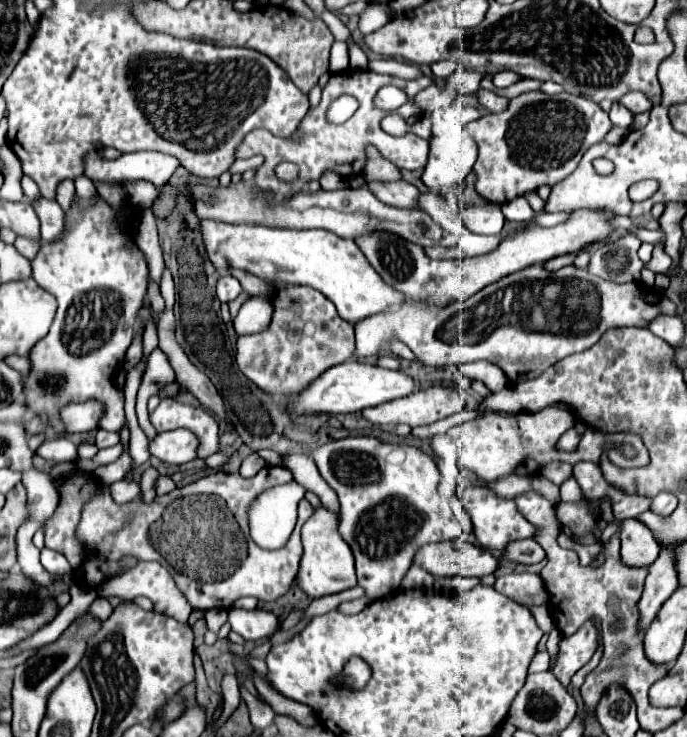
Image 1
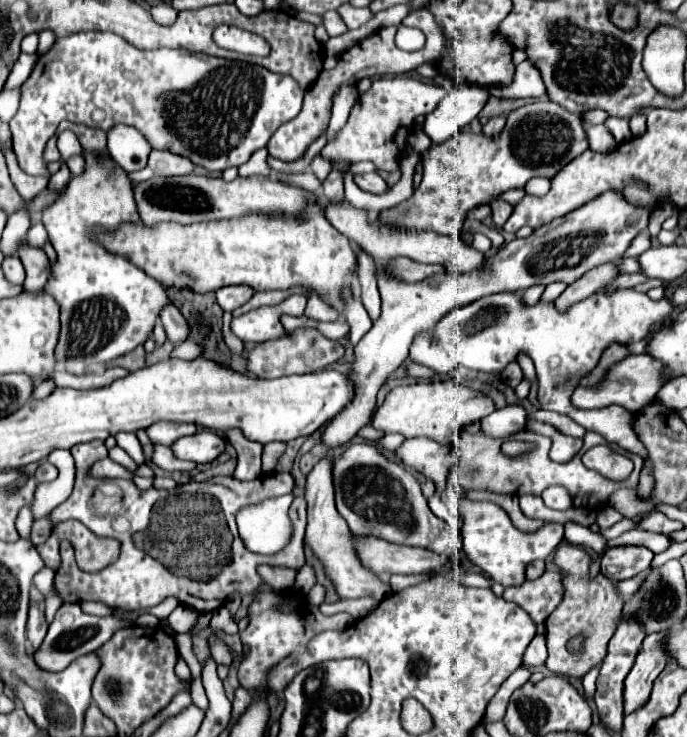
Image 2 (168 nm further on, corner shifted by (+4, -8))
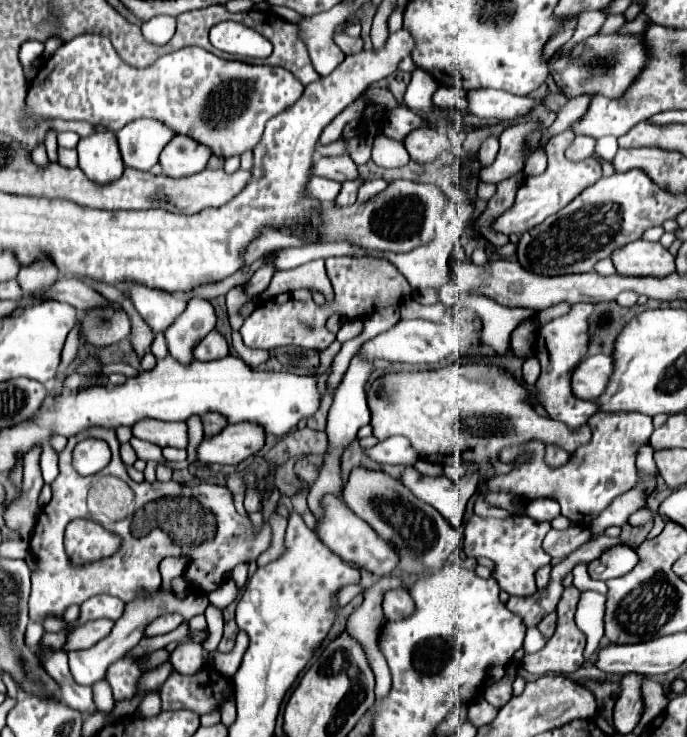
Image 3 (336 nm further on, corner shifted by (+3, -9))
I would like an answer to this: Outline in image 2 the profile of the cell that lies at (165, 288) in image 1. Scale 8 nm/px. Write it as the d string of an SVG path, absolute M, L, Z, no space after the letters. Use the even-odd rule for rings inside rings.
M167 305L161 313L161 323L165 327L165 333L167 333L167 339L173 343L173 345L179 345L183 343L187 337L189 337L189 325L187 325L187 319L181 315L181 311L175 307L175 305Z

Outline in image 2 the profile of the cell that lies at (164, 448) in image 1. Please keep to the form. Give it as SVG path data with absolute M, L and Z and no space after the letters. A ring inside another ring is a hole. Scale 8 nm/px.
M201 431L189 437L181 437L173 443L173 453L179 459L195 461L195 463L211 463L225 451L227 439L213 433L213 431Z

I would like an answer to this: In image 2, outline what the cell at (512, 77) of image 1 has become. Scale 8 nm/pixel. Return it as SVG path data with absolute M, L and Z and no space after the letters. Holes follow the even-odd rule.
M523 61L517 65L513 85L509 89L489 89L493 97L499 99L517 99L517 97L541 97L545 95L545 83L541 79L539 69L533 61Z

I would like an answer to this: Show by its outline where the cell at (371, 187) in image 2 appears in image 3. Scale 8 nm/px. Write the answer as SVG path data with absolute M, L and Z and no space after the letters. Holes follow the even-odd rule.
M340 156L340 158L320 158L320 160L314 162L312 172L318 174L318 176L326 176L330 180L336 180L336 182L362 180L356 164L348 156Z

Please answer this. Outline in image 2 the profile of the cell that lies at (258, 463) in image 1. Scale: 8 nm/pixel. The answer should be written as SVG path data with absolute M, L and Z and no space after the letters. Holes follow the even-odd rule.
M227 431L227 441L237 449L237 469L235 479L239 481L253 481L261 477L261 453L263 445L257 441L249 441L241 435L241 431Z

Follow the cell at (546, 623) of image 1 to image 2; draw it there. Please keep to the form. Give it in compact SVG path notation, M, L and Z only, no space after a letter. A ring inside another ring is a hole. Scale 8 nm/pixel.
M537 635L533 637L533 641L529 643L529 647L523 653L523 667L531 669L531 667L539 667L545 663L547 657L547 647L545 647L545 637Z

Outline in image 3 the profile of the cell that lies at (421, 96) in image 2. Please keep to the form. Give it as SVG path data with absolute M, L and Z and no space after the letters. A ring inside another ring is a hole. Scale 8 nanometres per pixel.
M440 86L436 92L434 92L434 104L440 106L440 108L446 108L446 106L458 106L460 100L464 96L464 90L460 88L452 88L452 86Z

